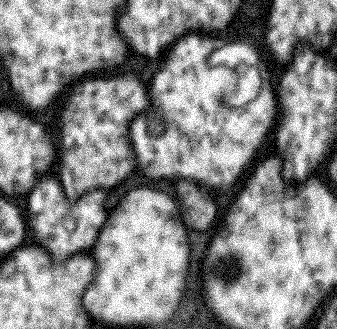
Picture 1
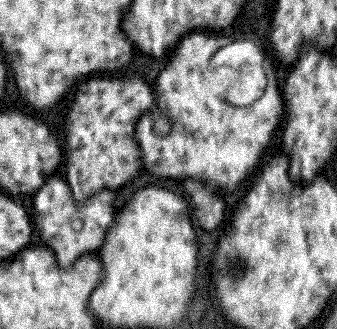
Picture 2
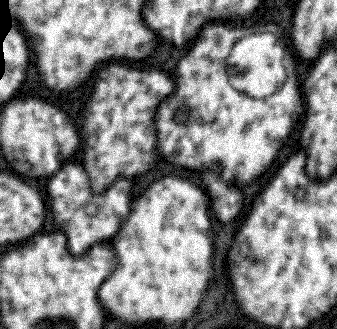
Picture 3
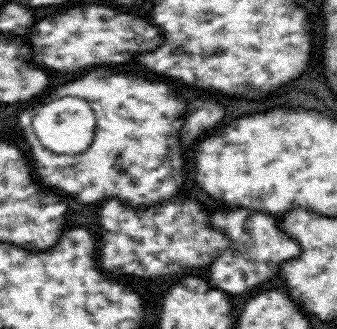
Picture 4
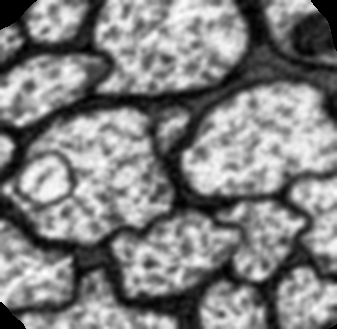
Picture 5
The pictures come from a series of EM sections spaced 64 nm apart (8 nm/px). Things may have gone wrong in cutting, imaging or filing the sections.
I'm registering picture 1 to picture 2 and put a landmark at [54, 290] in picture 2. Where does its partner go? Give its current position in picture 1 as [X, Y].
[47, 290]

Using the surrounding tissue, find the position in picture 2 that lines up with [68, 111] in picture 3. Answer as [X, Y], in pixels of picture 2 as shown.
[50, 125]

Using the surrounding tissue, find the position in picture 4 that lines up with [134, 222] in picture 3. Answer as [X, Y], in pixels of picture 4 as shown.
[249, 201]

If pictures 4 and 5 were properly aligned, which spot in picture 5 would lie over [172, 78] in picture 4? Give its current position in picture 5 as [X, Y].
[131, 100]

